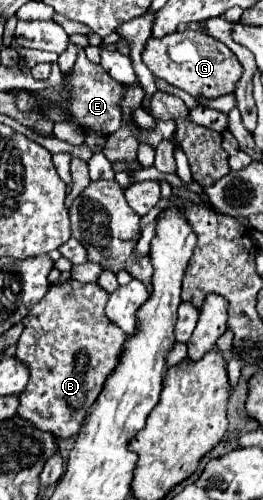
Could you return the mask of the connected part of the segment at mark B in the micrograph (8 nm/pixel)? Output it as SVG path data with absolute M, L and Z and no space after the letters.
M68 280L64 284L52 284L48 294L28 312L24 322L24 332L16 344L18 360L22 360L30 368L30 380L26 388L18 396L16 414L32 422L38 430L50 432L54 438L76 438L80 434L80 424L88 412L88 408L100 396L110 372L120 362L120 352L126 342L126 334L104 316L108 294L98 288L98 284L82 284L76 280Z

